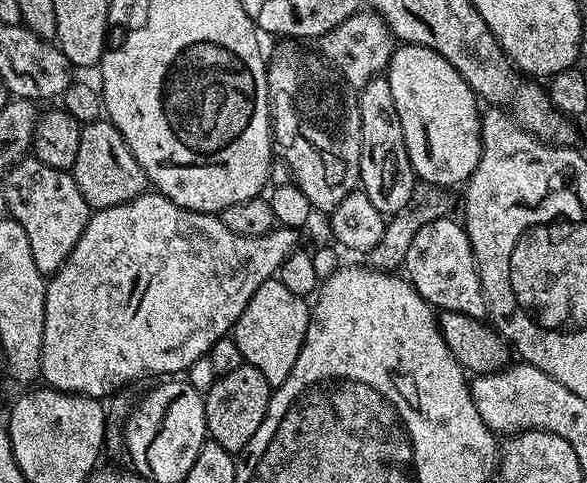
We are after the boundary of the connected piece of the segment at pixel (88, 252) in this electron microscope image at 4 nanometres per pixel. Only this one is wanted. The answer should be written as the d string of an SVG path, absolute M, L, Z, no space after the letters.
M146 192L127 204L119 204L115 208L103 208L90 213L87 228L83 228L83 236L71 248L71 256L67 256L60 270L48 279L45 287L45 319L43 320L43 352L41 353L40 377L45 378L46 387L62 390L68 394L86 394L88 398L105 400L108 394L116 392L120 386L133 382L136 378L149 378L152 374L161 376L177 376L188 371L195 360L206 357L209 349L220 338L226 337L239 320L243 308L247 308L247 300L255 296L255 288L280 271L283 260L298 249L298 231L288 228L275 228L263 236L239 236L221 222L217 214L200 214L194 210L183 208L169 198L156 192Z

